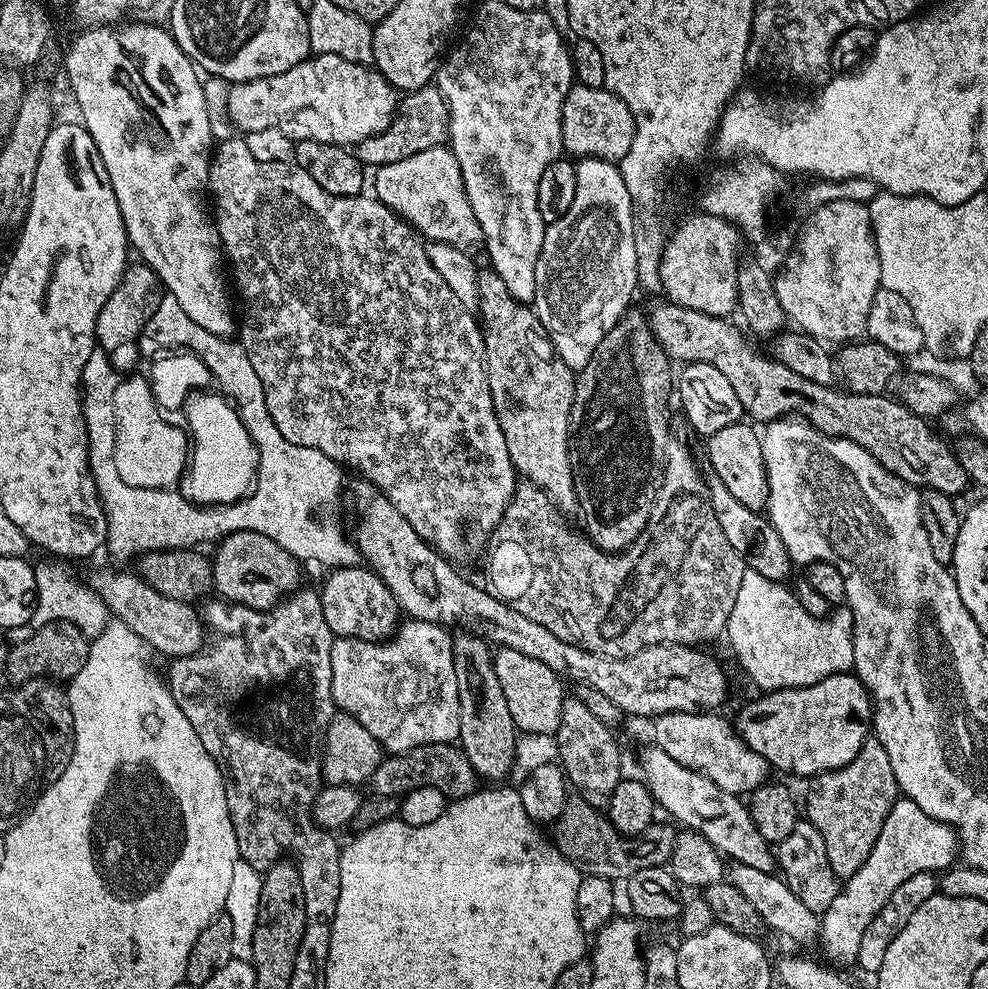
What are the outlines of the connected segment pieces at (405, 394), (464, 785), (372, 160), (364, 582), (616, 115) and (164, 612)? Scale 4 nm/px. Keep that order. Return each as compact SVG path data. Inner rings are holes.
M243 138L221 139L211 161L208 187L211 199L216 199L214 223L220 235L223 255L230 265L231 279L232 276L236 279L236 288L244 303L244 317L241 315L238 320L238 342L246 350L250 366L254 366L254 374L258 374L262 382L266 410L270 410L270 418L274 426L278 426L278 434L282 434L286 442L294 442L294 446L322 450L322 454L337 464L357 468L361 477L382 492L421 539L440 556L459 562L471 552L479 548L481 551L516 493L518 473L512 465L510 450L506 450L506 438L490 398L490 382L484 361L484 333L477 317L465 310L462 302L458 302L450 291L450 286L446 286L446 281L439 276L438 270L434 270L427 247L412 225L401 220L371 195L326 194L326 190L322 190L322 186L318 186L318 182L314 182L314 178L310 178L310 174L306 174L306 170L299 168L295 162L258 162L254 154L250 154L250 146L246 146Z
M455 743L427 744L418 746L409 752L398 752L385 755L384 761L374 770L370 781L371 795L394 796L403 798L409 792L422 786L434 786L434 790L442 790L449 801L465 800L478 788L478 777L474 766L470 766L470 758Z
M431 83L424 88L407 93L397 103L396 114L393 116L390 126L386 126L386 130L355 145L354 151L361 164L377 169L390 162L402 162L402 158L422 154L422 150L430 150L447 144L448 107L435 83Z
M340 566L335 570L329 571L332 572L324 580L324 585L319 585L318 591L320 593L320 601L322 602L322 618L326 618L326 626L330 626L333 637L343 638L346 640L386 640L389 639L395 633L398 625L402 620L402 611L399 606L399 602L395 600L394 594L390 592L382 578L379 577L379 574L376 573L371 567L364 568L365 566Z
M573 83L566 102L562 106L562 142L564 152L569 157L619 162L622 158L626 158L626 154L630 154L630 146L634 142L635 133L634 114L630 114L630 106L626 106L622 98L618 98L605 87L591 88L585 84Z
M96 572L90 585L100 596L115 619L122 621L134 634L144 639L149 649L165 652L168 658L193 656L206 643L206 625L201 613L191 603L166 598L141 580L139 575L128 572Z

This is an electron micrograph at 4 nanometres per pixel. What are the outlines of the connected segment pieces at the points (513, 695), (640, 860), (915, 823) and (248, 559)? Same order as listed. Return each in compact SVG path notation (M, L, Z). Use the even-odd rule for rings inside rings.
M497 647L492 657L492 665L498 674L502 694L506 694L510 718L514 718L517 729L521 733L529 732L532 736L551 737L556 733L566 697L565 681L545 663L510 648Z
M572 798L565 803L562 814L555 822L554 848L581 873L624 882L628 877L638 874L638 870L663 868L671 861L677 829L668 824L653 822L642 836L624 836L608 821L601 809L592 807L581 798Z
M897 799L890 814L886 814L886 822L882 822L882 834L878 834L878 842L874 842L870 858L862 862L853 876L847 877L834 902L830 902L828 909L823 912L819 947L824 947L825 954L834 963L855 965L858 946L862 946L862 934L866 934L866 926L874 922L882 906L886 906L890 894L894 894L902 882L914 878L914 874L940 874L951 869L957 863L959 851L960 841L950 825L930 818L926 810L921 810L910 799Z
M250 530L232 532L215 545L216 556L211 557L212 587L219 599L241 604L265 612L301 587L301 561L291 556L278 542Z

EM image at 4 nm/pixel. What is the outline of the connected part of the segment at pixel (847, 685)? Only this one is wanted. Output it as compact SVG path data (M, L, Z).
M839 672L830 678L822 678L822 682L814 682L810 686L802 686L801 688L783 688L777 692L765 692L757 695L757 700L752 700L740 712L740 717L734 720L734 727L740 733L740 737L744 739L750 750L754 750L758 754L762 754L762 758L766 758L766 762L773 769L776 768L780 772L789 772L792 776L804 776L803 778L811 778L820 772L829 772L835 768L846 766L846 762L850 762L854 758L854 754L858 754L858 750L862 750L862 746L870 739L870 729L872 728L872 697L869 696L864 683L858 679L852 672Z

